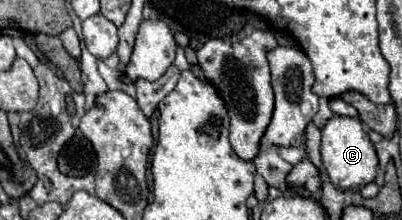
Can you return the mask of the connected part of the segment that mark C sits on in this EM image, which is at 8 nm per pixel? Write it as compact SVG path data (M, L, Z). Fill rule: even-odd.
M333 116L327 120L325 128L321 128L321 156L323 156L323 166L327 170L329 180L333 182L335 188L341 190L357 190L369 182L375 180L377 176L377 154L375 148L367 136L367 132L361 126L359 118L349 118L349 116Z

